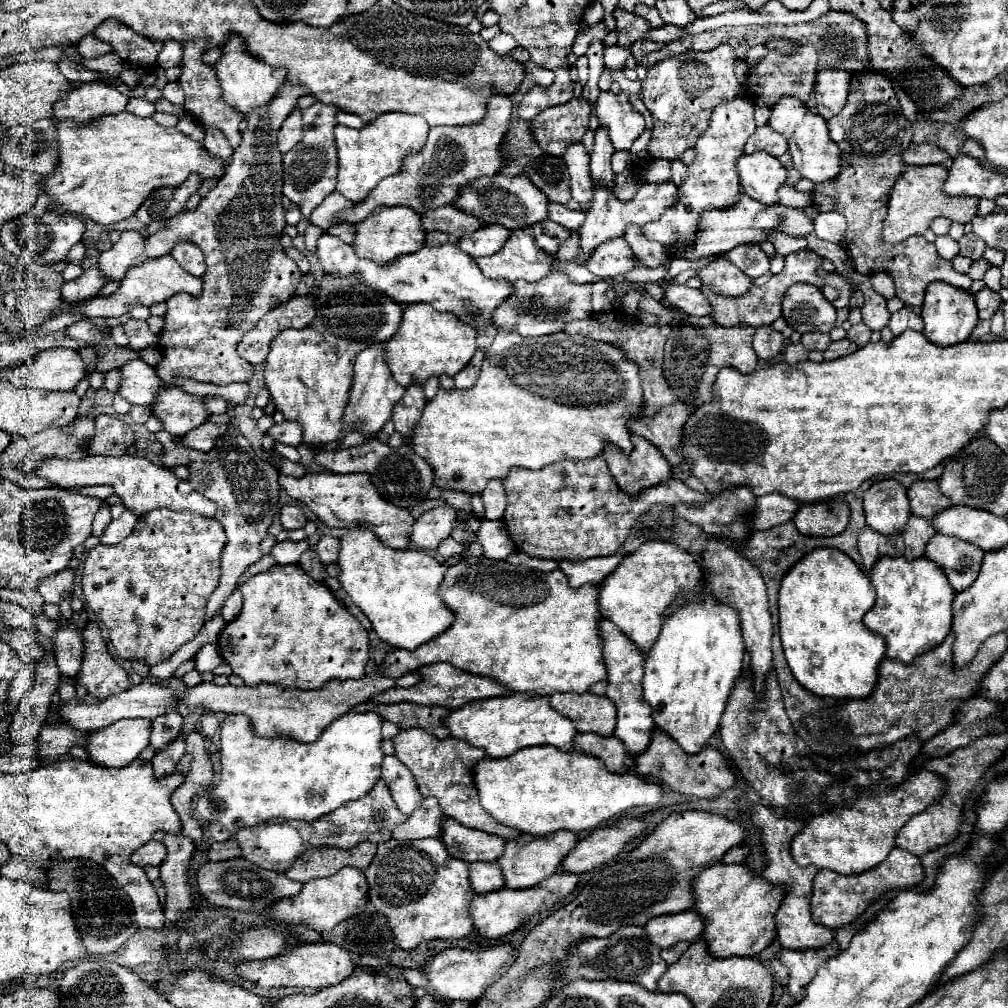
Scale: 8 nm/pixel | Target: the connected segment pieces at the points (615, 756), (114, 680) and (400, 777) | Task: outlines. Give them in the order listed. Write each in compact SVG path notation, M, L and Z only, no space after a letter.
M576 733L574 751L600 757L606 763L606 769L620 773L628 763L626 745L616 737L602 737L596 733Z
M90 621L82 631L84 655L78 671L78 685L82 685L92 697L108 697L120 693L132 685L130 675L112 659L106 641L100 635L100 627Z
M386 755L382 761L382 779L386 781L398 809L410 815L422 801L420 791L416 789L416 781L404 763L398 761L394 755Z

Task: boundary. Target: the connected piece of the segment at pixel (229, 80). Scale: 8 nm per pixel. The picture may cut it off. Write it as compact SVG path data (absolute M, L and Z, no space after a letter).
M232 37L230 43L222 49L222 59L214 65L216 75L220 79L222 85L222 97L224 101L236 109L238 113L242 113L244 117L248 117L256 107L264 107L270 103L272 97L276 97L278 89L286 83L286 73L284 69L276 69L270 67L268 63L250 57L244 49L242 49L242 41L240 37Z

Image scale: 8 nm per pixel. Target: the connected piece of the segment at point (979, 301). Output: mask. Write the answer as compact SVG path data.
M984 287L982 291L978 291L974 295L974 299L976 299L976 305L978 305L980 319L990 319L998 311L998 307L1002 303L1002 297L996 291L988 289L988 287Z

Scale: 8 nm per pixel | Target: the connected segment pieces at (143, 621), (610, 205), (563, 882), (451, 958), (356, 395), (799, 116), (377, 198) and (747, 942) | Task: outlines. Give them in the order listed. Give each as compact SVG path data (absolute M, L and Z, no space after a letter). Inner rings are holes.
M156 509L142 515L124 541L116 545L98 543L90 549L82 571L82 593L88 607L110 629L110 641L120 657L140 659L152 667L166 661L180 645L194 639L204 623L206 601L218 587L224 543L226 537L216 519L206 519L196 513Z
M666 181L666 183L642 183L638 187L638 193L634 199L630 199L628 203L620 203L612 193L610 189L602 183L596 185L594 189L594 203L592 203L592 211L586 213L586 221L584 225L580 227L580 255L578 255L578 263L582 265L584 259L588 257L588 253L600 245L602 241L608 241L612 237L622 237L624 235L624 229L626 225L630 223L638 223L638 225L646 225L646 223L652 223L652 221L658 221L664 211L668 207L672 207L676 203L676 197L678 195L678 187L672 183L672 181Z
M554 873L552 877L544 879L542 883L528 887L528 889L496 889L492 893L484 893L484 895L474 895L472 905L470 905L470 915L474 921L476 931L486 937L486 939L500 939L516 929L520 929L530 917L546 911L550 905L556 905L558 901L562 901L566 895L570 895L578 883L580 875L572 875L572 873Z
M500 943L496 947L484 951L468 951L468 949L444 949L426 959L422 965L424 977L430 981L432 989L438 997L444 999L460 999L460 1001L478 1001L484 991L500 979L508 971L508 967L518 957L517 948L510 943Z
M372 343L368 349L364 349L356 357L354 365L354 387L350 391L350 399L344 411L344 433L348 431L360 431L360 433L378 433L382 425L390 419L392 405L400 401L404 387L398 385L388 371L388 363L384 357L386 343Z
M780 97L780 101L772 107L768 125L786 137L794 169L802 177L806 177L814 183L820 183L820 181L828 181L828 179L836 177L836 173L840 173L840 149L828 135L826 119L820 117L818 113L812 113L800 99Z
M492 89L492 97L486 105L486 115L482 121L474 125L460 125L460 127L434 127L428 133L424 147L416 153L410 153L402 161L402 169L386 177L378 183L378 187L352 209L340 215L346 223L358 223L368 217L376 207L382 205L406 205L414 211L422 213L424 209L434 209L436 205L450 205L456 199L456 193L466 183L482 177L494 175L504 165L498 153L498 145L508 131L508 121L512 113L512 101L506 93Z
M714 863L692 879L694 911L704 919L702 939L712 957L754 957L774 939L774 913L784 897L784 887L762 881L762 875L744 865Z

